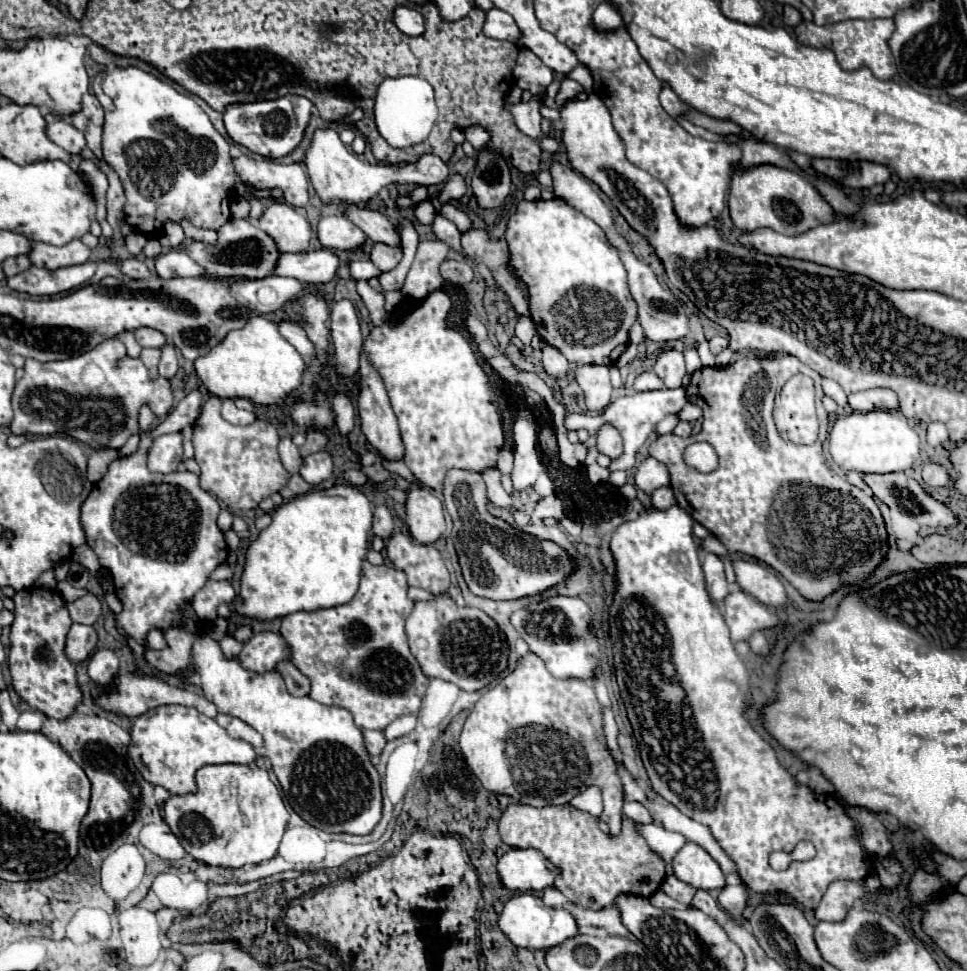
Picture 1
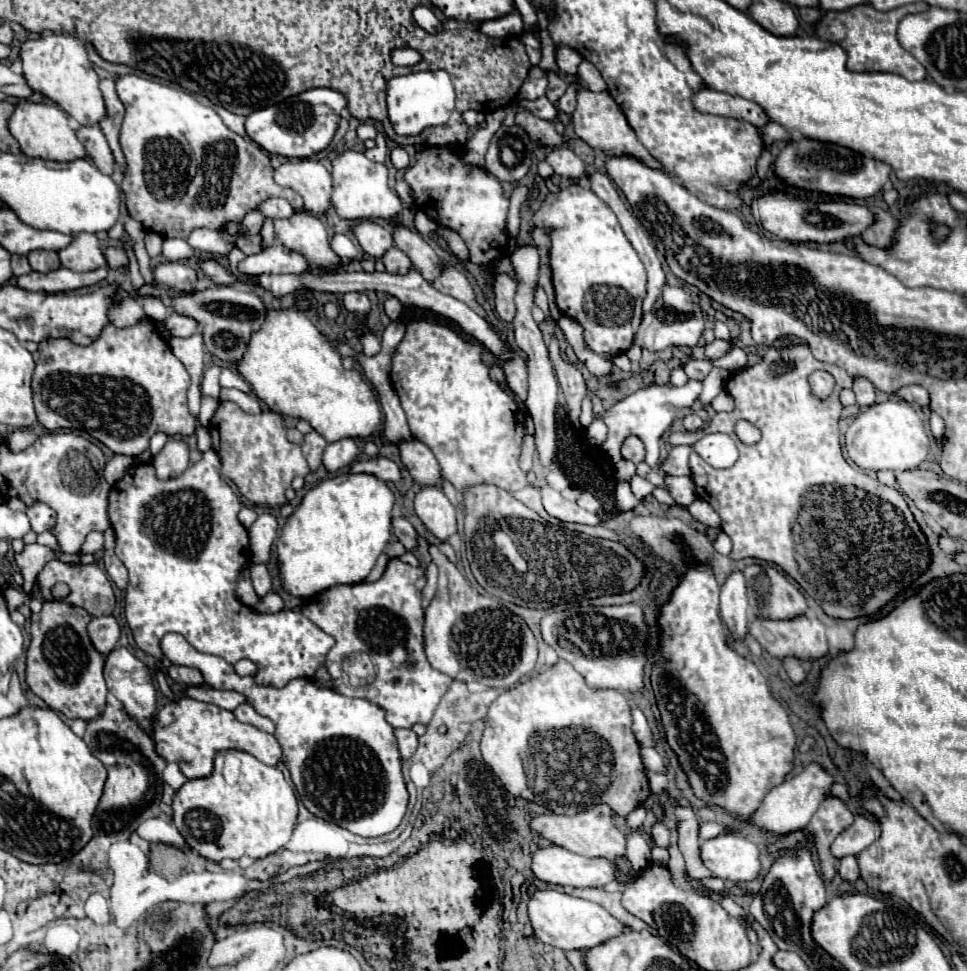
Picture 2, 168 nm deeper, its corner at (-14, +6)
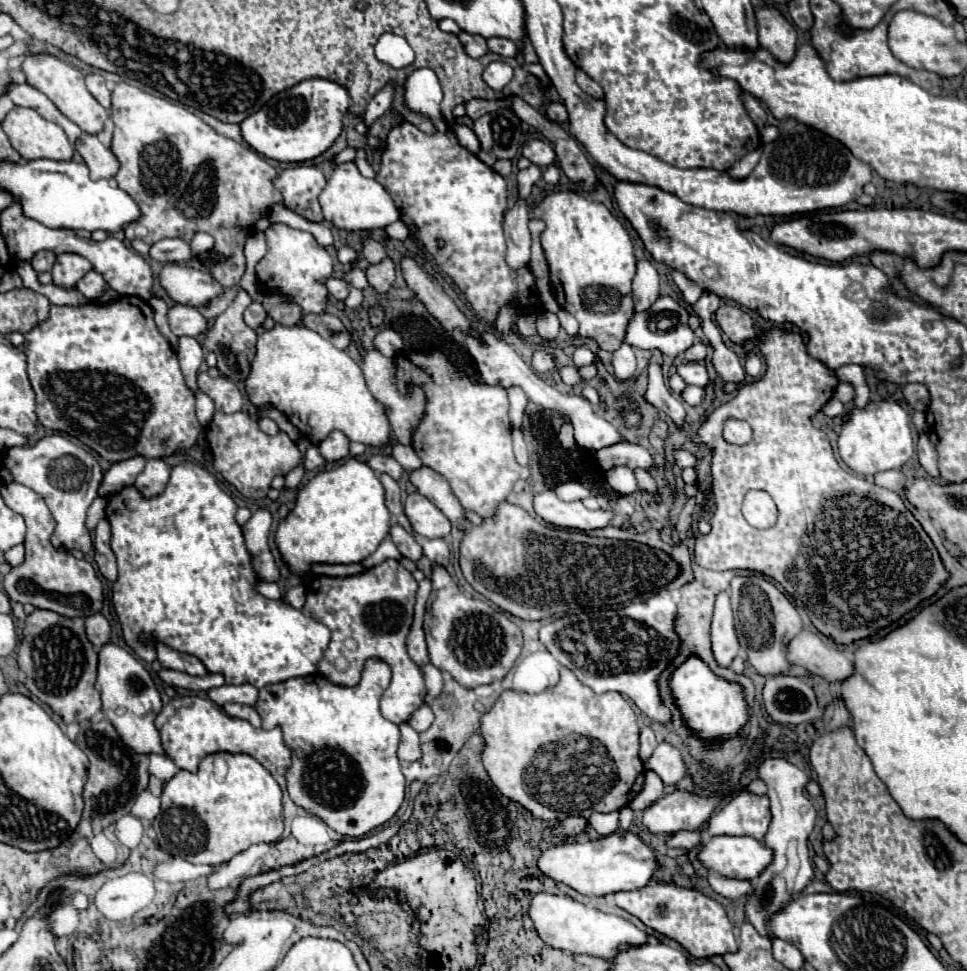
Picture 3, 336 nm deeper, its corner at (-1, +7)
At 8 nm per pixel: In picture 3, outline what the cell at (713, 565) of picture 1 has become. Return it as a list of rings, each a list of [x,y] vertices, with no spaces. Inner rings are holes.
[[[720,592],[714,604],[712,618],[712,652],[720,666],[728,666],[740,650],[740,642],[734,630],[734,614],[728,592]]]

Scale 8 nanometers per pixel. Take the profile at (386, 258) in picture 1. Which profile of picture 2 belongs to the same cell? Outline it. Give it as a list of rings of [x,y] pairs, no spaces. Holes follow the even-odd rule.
[[[391,247],[391,249],[381,257],[381,261],[385,263],[385,271],[387,271],[387,273],[403,275],[403,273],[409,273],[409,269],[411,269],[409,257],[407,257],[401,249],[397,249],[397,247]]]

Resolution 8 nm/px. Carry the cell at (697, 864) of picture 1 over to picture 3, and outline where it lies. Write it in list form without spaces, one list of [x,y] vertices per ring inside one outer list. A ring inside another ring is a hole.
[[[714,836],[698,850],[698,860],[708,872],[726,878],[754,880],[772,860],[772,852],[748,836]]]

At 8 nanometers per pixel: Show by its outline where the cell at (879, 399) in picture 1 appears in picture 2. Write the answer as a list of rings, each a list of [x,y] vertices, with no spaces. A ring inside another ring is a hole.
[[[909,385],[909,387],[901,387],[899,391],[897,391],[897,395],[899,397],[903,397],[905,401],[913,401],[913,403],[919,403],[921,407],[929,407],[929,393],[927,393],[927,389],[923,389],[921,385]]]

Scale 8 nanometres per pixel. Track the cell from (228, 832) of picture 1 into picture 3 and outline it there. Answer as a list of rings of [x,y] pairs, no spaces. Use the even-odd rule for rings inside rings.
[[[208,754],[198,772],[180,770],[164,784],[162,810],[152,822],[162,850],[192,864],[218,866],[260,842],[278,842],[282,824],[282,790],[272,774],[248,754]]]

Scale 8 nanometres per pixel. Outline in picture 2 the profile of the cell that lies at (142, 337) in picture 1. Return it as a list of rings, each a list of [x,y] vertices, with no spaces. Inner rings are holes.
[[[175,311],[165,319],[165,329],[175,337],[191,337],[193,333],[197,333],[197,327],[199,323],[195,319]]]

